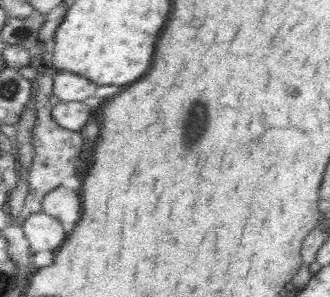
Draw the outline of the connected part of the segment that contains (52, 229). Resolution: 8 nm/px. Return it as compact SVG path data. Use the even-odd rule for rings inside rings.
M43 211L30 213L21 227L33 253L43 250L56 252L67 235L61 222Z

